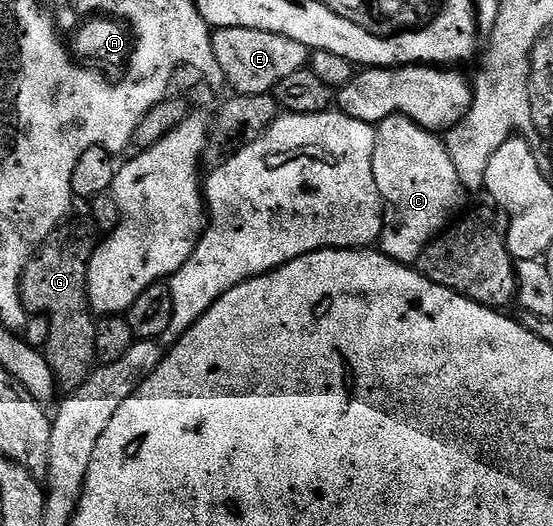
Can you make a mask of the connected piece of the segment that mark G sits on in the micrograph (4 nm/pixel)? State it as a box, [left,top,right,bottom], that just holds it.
[21,223,98,390]

